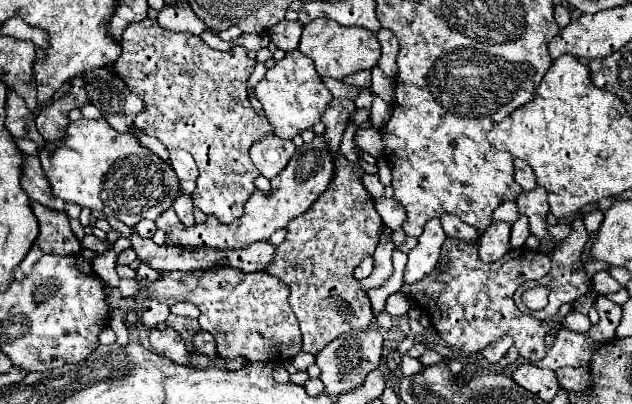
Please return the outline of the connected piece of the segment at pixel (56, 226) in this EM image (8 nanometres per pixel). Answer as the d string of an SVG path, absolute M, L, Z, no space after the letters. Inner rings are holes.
M32 203L32 211L40 221L40 235L32 243L28 255L18 265L18 269L24 275L28 275L32 265L46 253L78 255L82 249L80 241L74 237L72 229L70 229L68 215L62 215L58 211L50 211L48 207L44 207L40 203Z

